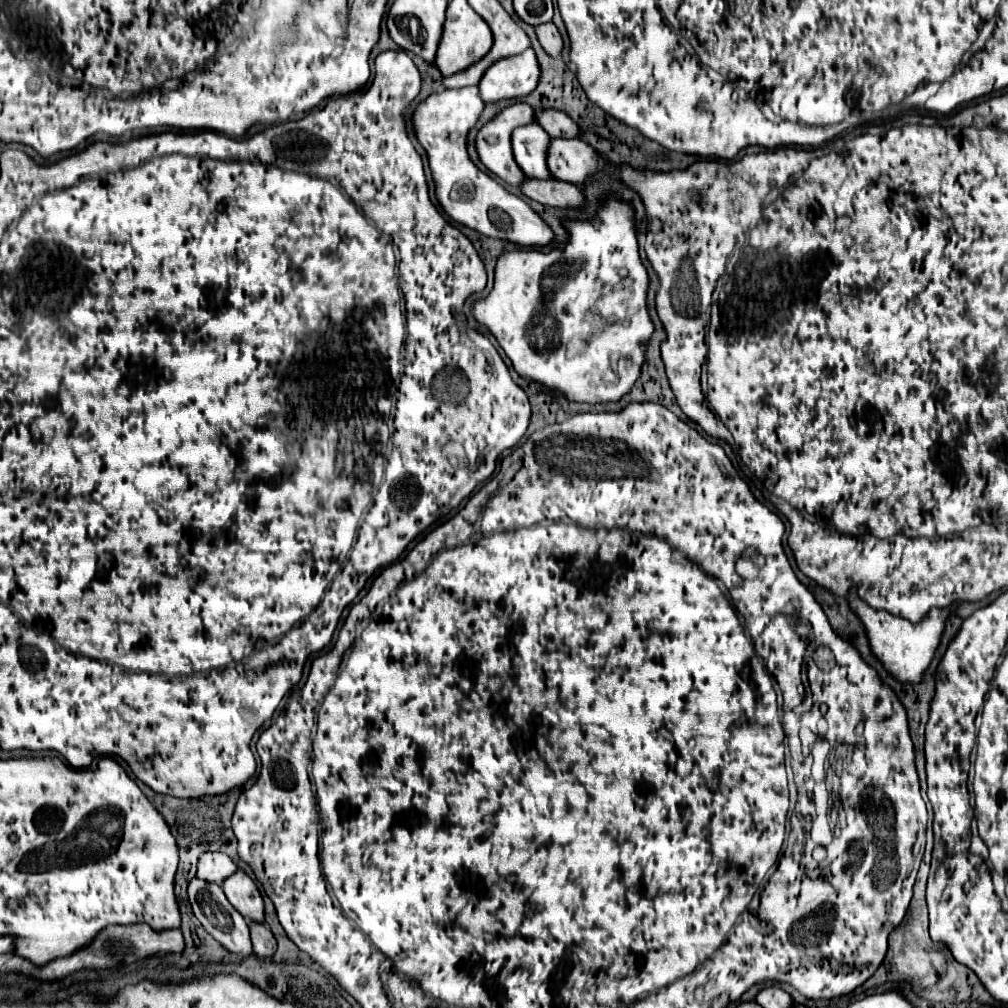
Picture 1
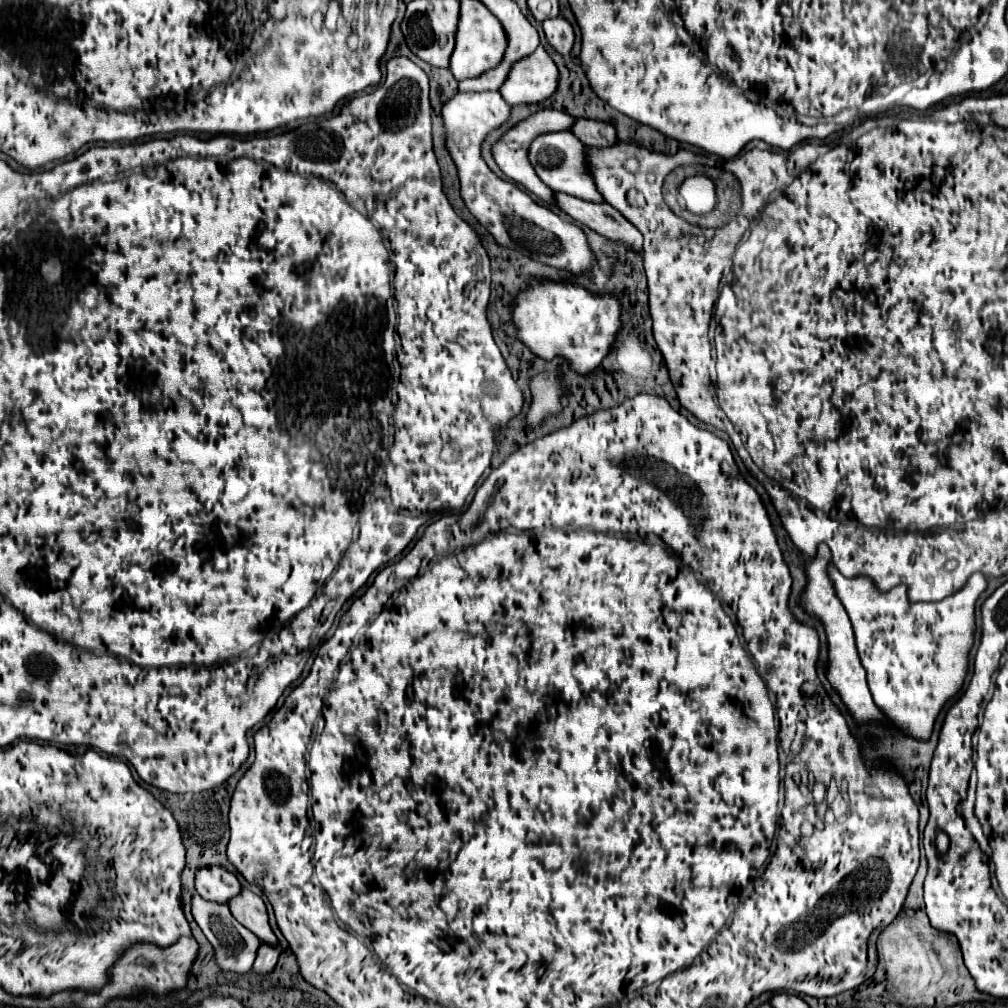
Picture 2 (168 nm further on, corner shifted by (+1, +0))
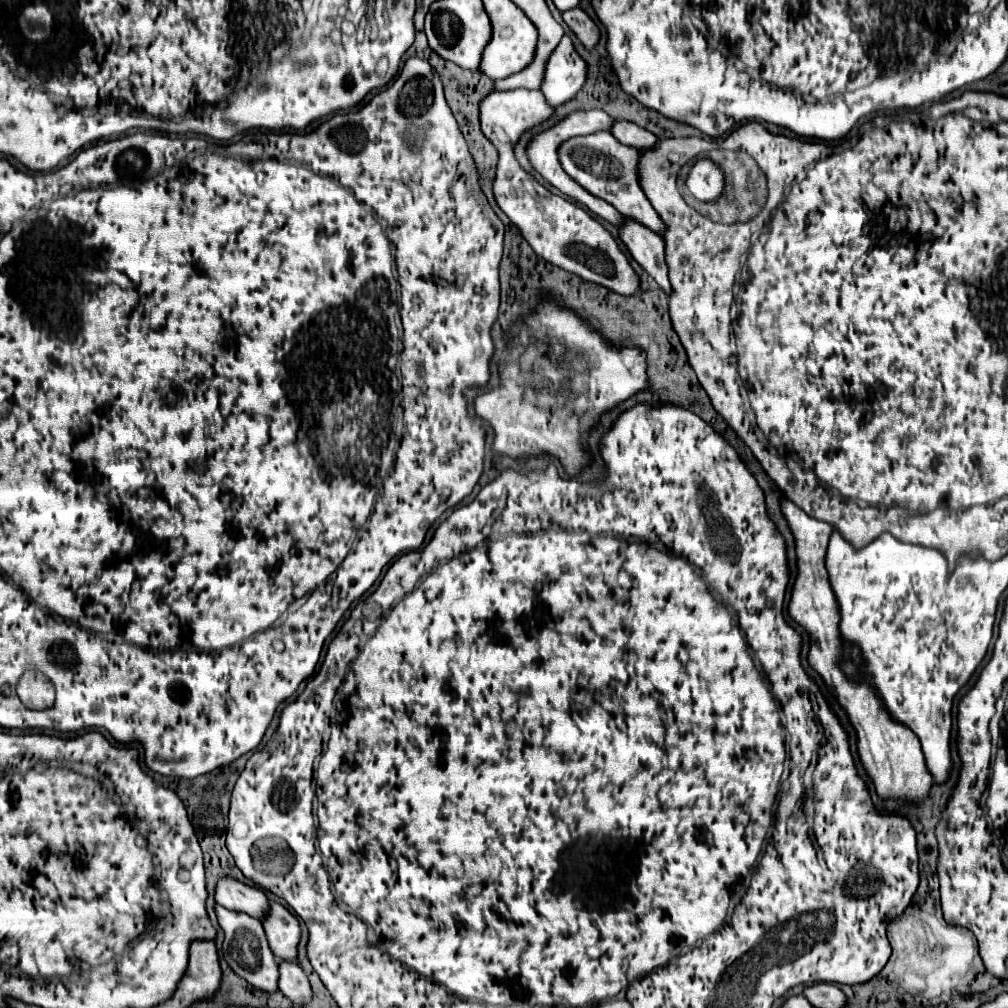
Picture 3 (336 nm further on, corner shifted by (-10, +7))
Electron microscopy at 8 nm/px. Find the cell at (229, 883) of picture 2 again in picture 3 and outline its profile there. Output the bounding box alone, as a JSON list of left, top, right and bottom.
[215,878,269,920]

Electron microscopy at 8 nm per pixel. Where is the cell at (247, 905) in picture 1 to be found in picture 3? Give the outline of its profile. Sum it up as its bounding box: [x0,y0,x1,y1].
[263,902,301,962]

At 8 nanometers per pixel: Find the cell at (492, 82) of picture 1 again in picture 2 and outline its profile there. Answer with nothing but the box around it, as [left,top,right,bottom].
[500,47,558,105]

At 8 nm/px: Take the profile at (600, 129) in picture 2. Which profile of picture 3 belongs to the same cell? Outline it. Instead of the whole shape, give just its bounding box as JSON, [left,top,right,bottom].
[611,120,659,150]

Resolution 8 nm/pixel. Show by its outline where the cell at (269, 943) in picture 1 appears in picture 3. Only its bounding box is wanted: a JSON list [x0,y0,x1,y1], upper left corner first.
[279,962,313,1006]

